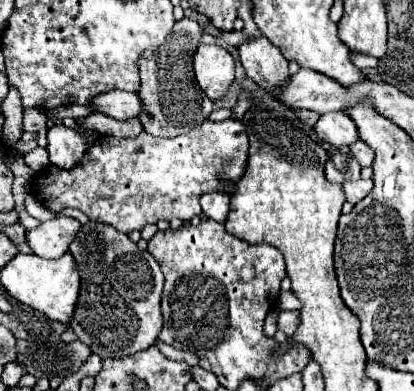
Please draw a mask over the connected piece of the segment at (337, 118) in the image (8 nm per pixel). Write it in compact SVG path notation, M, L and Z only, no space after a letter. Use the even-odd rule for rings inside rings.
M342 111L322 115L314 125L314 131L322 141L328 141L334 147L352 145L354 141L358 141L356 123Z

